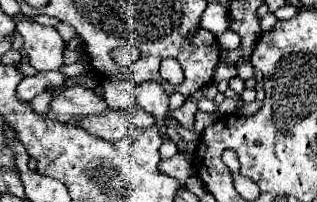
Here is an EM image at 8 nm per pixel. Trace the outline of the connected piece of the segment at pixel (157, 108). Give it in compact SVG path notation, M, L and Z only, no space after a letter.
M146 81L146 83L138 85L136 87L136 103L156 119L156 125L162 127L168 121L168 113L170 113L168 95L160 83Z

